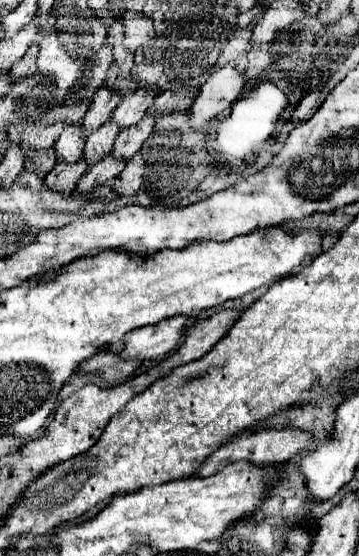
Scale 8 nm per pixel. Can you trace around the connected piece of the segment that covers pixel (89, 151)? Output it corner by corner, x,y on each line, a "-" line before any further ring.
105,121
97,131
93,131
87,141
85,141
85,151
83,151
83,157
89,161
89,167
93,163
97,163
99,159
103,159
109,151
111,151
111,145
115,143
115,137
119,135
119,127
113,125
113,121

